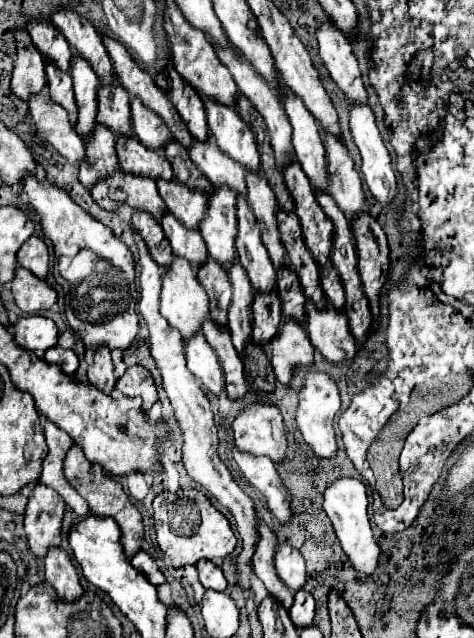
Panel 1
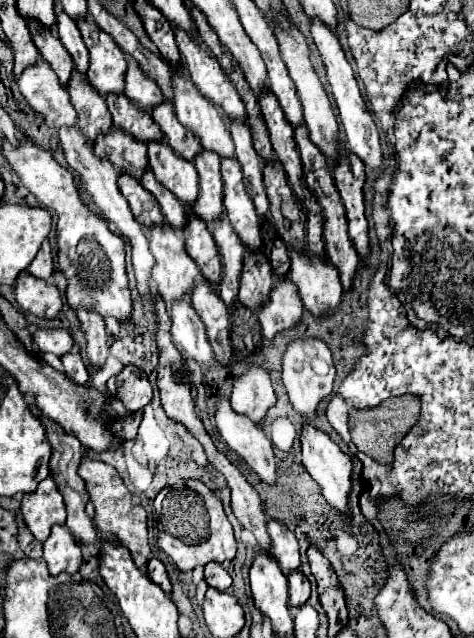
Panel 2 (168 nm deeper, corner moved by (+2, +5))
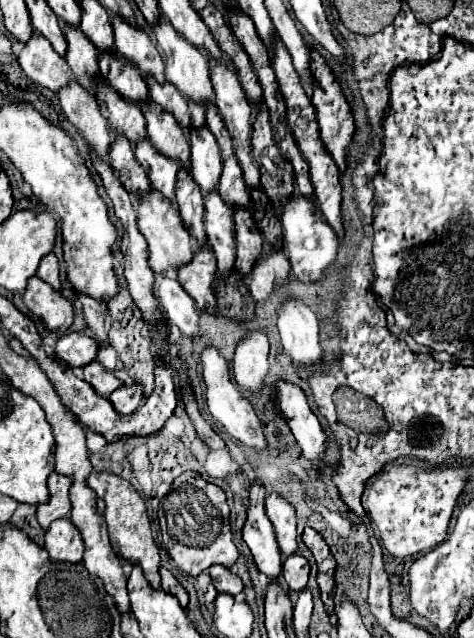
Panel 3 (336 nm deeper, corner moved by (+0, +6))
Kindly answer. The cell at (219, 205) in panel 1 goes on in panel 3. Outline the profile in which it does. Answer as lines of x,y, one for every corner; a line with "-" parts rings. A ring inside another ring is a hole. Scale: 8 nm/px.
206,125
190,127
190,171
202,191
216,189
222,173
222,157
218,143

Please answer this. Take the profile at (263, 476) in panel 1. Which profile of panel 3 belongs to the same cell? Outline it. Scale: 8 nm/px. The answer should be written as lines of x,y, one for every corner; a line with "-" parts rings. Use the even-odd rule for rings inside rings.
204,347
204,351
200,353
200,361
202,361
202,379
206,383
208,409
210,409
212,417
218,419
224,425
224,429
234,439
238,439
240,443
244,443
248,447
254,447
254,449
264,449
266,439
264,439
264,433
262,433
260,419
258,419
254,407
242,397
238,387
232,383
230,371
228,371
228,361
218,353
216,347

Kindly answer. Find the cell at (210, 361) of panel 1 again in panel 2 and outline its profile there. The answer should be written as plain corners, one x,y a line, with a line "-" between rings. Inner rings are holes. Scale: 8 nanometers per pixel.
188,300
172,306
172,340
200,366
208,366
214,360
204,324

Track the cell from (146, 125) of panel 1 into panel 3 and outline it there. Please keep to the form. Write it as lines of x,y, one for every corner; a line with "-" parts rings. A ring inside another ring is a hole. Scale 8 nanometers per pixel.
112,15
112,29
116,49
130,59
142,75
154,75
158,81
164,81
164,61
144,29
130,25
122,15

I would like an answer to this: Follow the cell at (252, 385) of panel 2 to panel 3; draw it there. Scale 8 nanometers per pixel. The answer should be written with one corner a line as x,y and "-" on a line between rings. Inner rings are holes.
262,329
248,331
234,349
234,377
244,389
256,391
268,373
268,337

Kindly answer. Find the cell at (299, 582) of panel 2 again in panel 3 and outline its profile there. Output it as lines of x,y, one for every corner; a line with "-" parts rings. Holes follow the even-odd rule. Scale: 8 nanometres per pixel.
290,555
282,563
282,575
284,575
284,581
290,587
290,591
302,591
302,587
306,587
308,571
310,571
308,561
300,555

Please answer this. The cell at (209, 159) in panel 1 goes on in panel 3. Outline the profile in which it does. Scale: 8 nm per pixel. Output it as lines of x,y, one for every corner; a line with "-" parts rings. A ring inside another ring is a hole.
160,15
158,21
152,25
154,35
158,45
164,49
166,53
166,79
170,83
174,83
182,95
186,95
188,99
194,99
196,103
206,103
206,99
214,101
214,89
210,83
210,71
208,71
208,59
206,55
190,41
186,41
178,31
174,31
174,27
170,25
170,21

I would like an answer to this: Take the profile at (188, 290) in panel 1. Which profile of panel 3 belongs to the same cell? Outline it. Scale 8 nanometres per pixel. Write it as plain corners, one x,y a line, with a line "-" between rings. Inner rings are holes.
152,187
148,195
142,199
136,199
136,223
138,231
144,235
148,243
148,265
154,273
166,273
166,269
178,269
182,263
188,263
194,255
194,243
190,233
186,231
178,205
166,199
160,191

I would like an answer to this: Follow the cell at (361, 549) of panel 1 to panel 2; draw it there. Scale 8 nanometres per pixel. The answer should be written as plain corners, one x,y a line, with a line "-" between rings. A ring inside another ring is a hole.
312,424
304,426
304,432
300,436
300,442
302,442
302,462
308,470
308,474
320,484
322,488
322,496
326,498
326,502
338,510
346,520
352,520
352,510
350,510
350,504
348,504
348,496
350,496
350,490
352,490
352,460
348,454
344,454
324,432
316,430

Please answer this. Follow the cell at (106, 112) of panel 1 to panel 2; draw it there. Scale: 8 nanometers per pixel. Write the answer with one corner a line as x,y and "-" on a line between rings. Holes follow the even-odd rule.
92,18
84,20
84,24
78,24
84,44
90,52
90,68
88,68
88,80
92,88
106,98
108,94
120,94
124,92
124,76
128,68
128,60
120,48
116,48
116,42
100,32
96,24
92,24

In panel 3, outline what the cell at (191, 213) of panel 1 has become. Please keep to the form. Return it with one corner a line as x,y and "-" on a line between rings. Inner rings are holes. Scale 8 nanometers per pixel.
144,103
142,113
146,117
146,131
148,139
154,143
154,147
178,161
182,167
190,167
190,145
186,131
178,125
172,113
158,107
156,103

